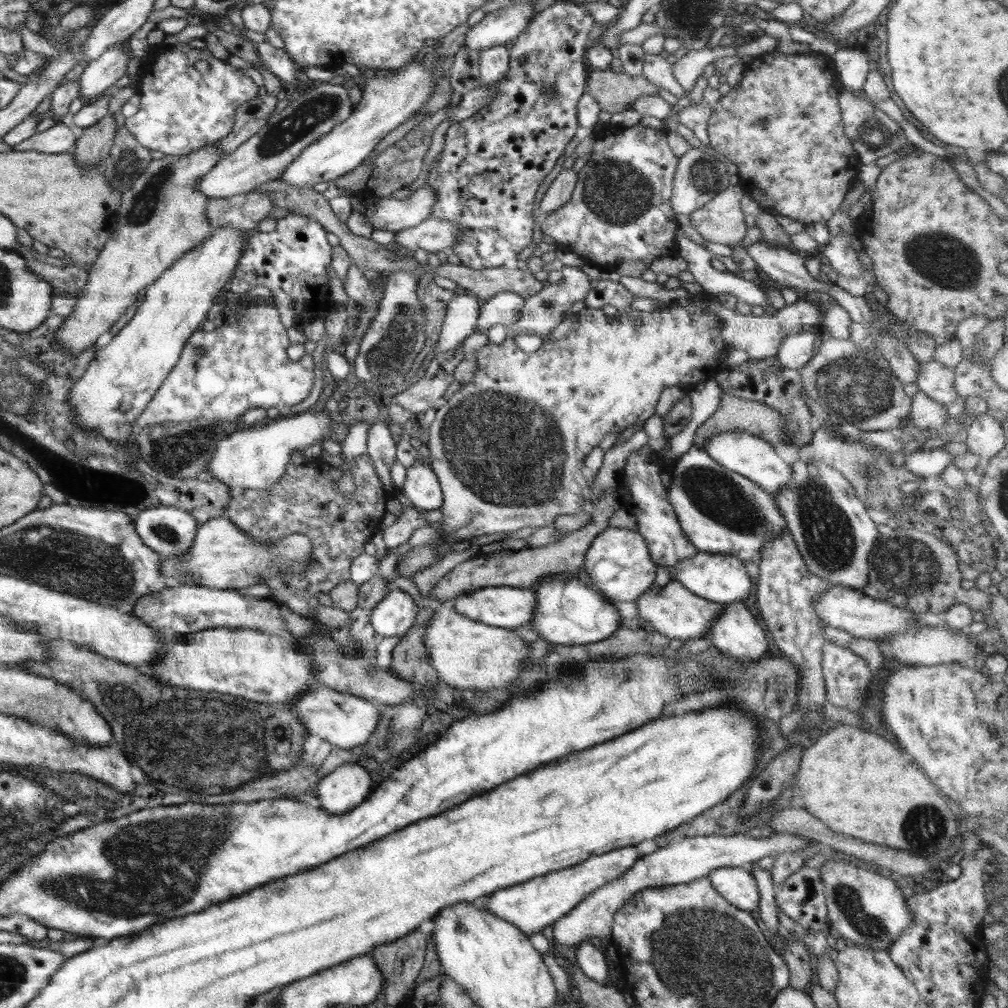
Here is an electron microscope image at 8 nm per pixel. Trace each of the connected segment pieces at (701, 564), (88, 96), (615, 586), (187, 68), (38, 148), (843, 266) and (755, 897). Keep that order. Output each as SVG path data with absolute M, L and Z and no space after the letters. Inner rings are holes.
M699 551L690 559L681 560L675 568L675 580L690 592L717 603L744 602L752 591L752 579L744 562L730 555Z
M129 38L112 45L96 60L90 61L79 78L79 95L84 103L94 100L110 88L121 76L126 74L129 57L125 54L125 46Z
M610 526L593 538L582 567L590 576L592 587L606 598L630 602L635 602L640 595L654 586L657 571L648 545L637 530Z
M179 42L173 46L155 47L149 50L148 56L142 60L142 76L137 93L140 95L138 112L125 118L125 127L134 138L154 154L171 154L184 156L202 148L205 144L212 144L224 138L233 130L236 109L247 100L258 96L259 86L252 79L228 61L218 59L207 48L199 44ZM196 60L206 60L210 68L207 72L200 72L194 67Z
M58 122L47 130L37 132L30 138L14 144L13 150L35 150L36 152L45 152L46 154L72 152L77 137L78 133L74 129L69 128L62 122Z
M836 236L820 248L819 255L827 262L836 274L851 278L864 278L862 265L857 253L852 249L849 236Z
M722 866L711 870L707 877L710 884L730 903L740 910L748 912L758 908L759 892L757 882L748 867Z

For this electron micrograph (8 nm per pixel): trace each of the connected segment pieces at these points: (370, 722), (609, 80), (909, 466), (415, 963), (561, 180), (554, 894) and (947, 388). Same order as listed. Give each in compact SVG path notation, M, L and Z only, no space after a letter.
M318 684L312 686L308 692L304 692L300 700L294 700L286 706L291 706L292 710L298 712L300 723L304 725L309 735L319 736L322 741L329 742L330 745L348 750L352 746L366 744L378 728L381 714L374 705L375 703L349 693L332 691Z
M608 68L588 71L586 92L598 101L602 111L614 114L631 108L641 96L659 95L659 88L643 74L630 76Z
M946 449L917 450L906 455L904 471L915 477L916 475L930 476L941 474L942 468L953 464L953 456Z
M416 929L402 938L375 946L371 950L372 962L385 978L385 990L382 993L387 1000L386 1007L396 1007L406 999L415 984L416 977L420 974L420 969L423 968L426 949L427 936Z
M562 169L556 178L550 183L544 198L540 202L539 211L543 217L550 215L560 207L564 207L570 201L573 190L576 188L578 173L572 169Z
M633 845L601 855L592 855L584 862L571 867L549 872L505 889L498 889L490 894L489 900L487 899L480 909L493 912L493 915L508 921L527 935L542 932L546 926L552 925L578 906L589 894L622 877L642 857L643 854Z
M936 359L926 363L919 362L917 382L919 391L932 400L949 406L958 397L953 382L955 369L940 364Z

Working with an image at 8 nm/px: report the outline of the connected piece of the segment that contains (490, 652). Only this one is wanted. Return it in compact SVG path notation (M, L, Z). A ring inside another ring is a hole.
M405 542L396 548L391 548L379 561L378 569L382 577L390 585L408 592L416 606L421 609L433 609L434 614L425 628L423 643L428 651L428 662L438 673L440 683L457 689L476 689L480 691L490 688L508 688L516 682L524 659L529 658L529 642L518 637L510 629L493 627L475 620L470 620L458 614L454 608L446 606L445 600L423 596L412 579L400 576L396 570L397 558L411 551L414 547Z

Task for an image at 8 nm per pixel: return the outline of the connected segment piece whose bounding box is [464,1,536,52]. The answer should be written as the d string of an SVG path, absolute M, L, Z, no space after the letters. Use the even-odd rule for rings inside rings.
M518 3L512 7L488 13L475 27L469 27L465 46L481 52L488 47L513 41L535 17L534 3Z

